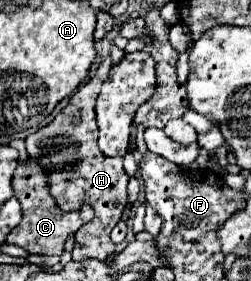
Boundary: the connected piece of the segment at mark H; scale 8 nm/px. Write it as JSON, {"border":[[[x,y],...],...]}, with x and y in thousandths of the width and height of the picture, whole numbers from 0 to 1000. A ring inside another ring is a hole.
{"border":[[[418,139],[418,153],[426,153],[426,196],[402,210],[378,267],[283,338],[275,367],[219,409],[219,423],[195,445],[147,459],[100,495],[116,559],[147,559],[163,587],[203,616],[195,680],[227,708],[227,730],[251,751],[315,744],[331,722],[355,722],[378,744],[386,772],[339,794],[299,829],[299,879],[283,900],[291,900],[291,922],[307,929],[331,929],[347,915],[426,922],[458,900],[458,865],[434,851],[434,829],[482,779],[490,737],[506,722],[514,623],[490,601],[490,566],[402,552],[386,523],[394,459],[378,431],[378,352],[402,324],[402,295],[426,281],[434,246],[450,231],[450,217],[434,210],[434,146]]]}

